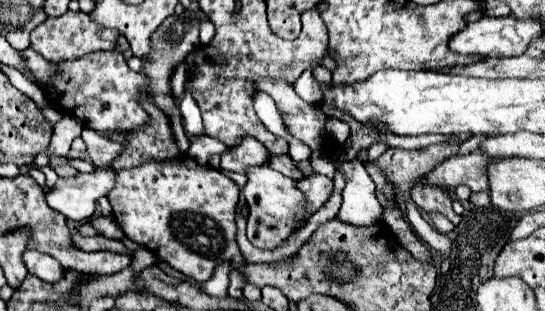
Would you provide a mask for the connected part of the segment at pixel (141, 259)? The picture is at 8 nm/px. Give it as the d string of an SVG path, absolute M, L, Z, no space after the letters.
M136 250L134 256L132 256L132 268L138 272L138 270L142 270L144 266L156 264L156 260L158 260L158 258L156 258L150 250Z

